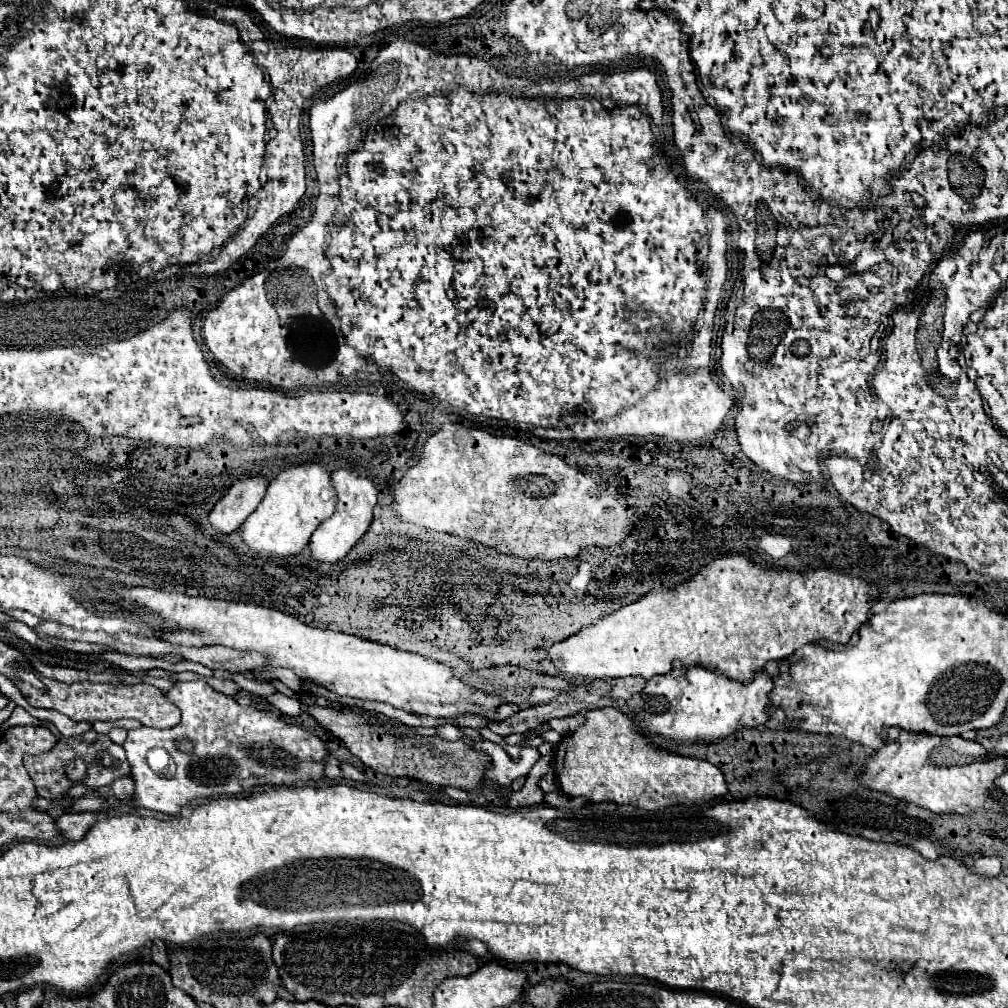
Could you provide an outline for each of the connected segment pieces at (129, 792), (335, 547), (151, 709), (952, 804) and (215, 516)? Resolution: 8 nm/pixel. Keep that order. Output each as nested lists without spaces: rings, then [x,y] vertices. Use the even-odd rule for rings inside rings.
[[[123,777],[123,779],[117,779],[113,785],[111,785],[111,791],[117,799],[121,801],[127,801],[131,803],[133,801],[133,789],[135,789],[135,783],[131,777]]]
[[[339,469],[331,477],[333,477],[333,485],[339,495],[339,503],[337,503],[335,513],[315,529],[311,543],[309,543],[313,561],[319,561],[323,565],[333,565],[351,551],[351,547],[363,537],[367,527],[371,525],[373,507],[377,503],[377,487],[373,485],[371,479],[361,477],[349,469]]]
[[[43,677],[43,683],[47,685],[47,691],[39,691],[31,685],[23,685],[23,681],[13,681],[23,697],[33,707],[53,709],[63,715],[67,715],[73,721],[117,721],[117,719],[137,719],[147,727],[155,729],[169,729],[175,727],[181,719],[181,713],[175,703],[167,701],[165,693],[149,683],[137,683],[137,685],[113,685],[113,683],[91,683],[91,681],[79,681],[79,683],[59,683],[53,679]]]
[[[905,731],[905,735],[901,733],[895,741],[875,751],[859,783],[933,813],[975,813],[977,809],[987,809],[987,797],[995,795],[995,779],[1005,771],[1007,757],[991,759],[989,751],[977,741]]]
[[[247,477],[237,481],[227,495],[213,507],[209,519],[219,533],[235,531],[261,503],[265,497],[267,479],[265,477]]]

